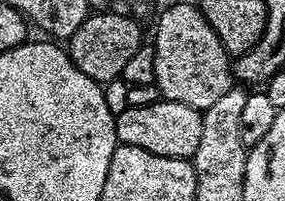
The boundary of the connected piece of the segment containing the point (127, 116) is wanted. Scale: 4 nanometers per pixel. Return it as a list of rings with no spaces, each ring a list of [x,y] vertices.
[[[159,99],[147,105],[127,105],[123,113],[114,119],[120,145],[144,147],[152,155],[164,155],[172,159],[193,159],[200,143],[202,113],[188,107],[188,103],[176,103]]]

